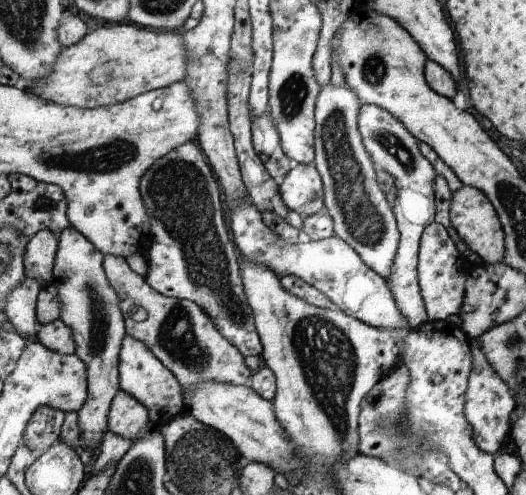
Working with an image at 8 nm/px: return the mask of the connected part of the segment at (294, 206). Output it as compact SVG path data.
M298 164L279 185L284 205L306 217L326 208L323 177L313 164Z

